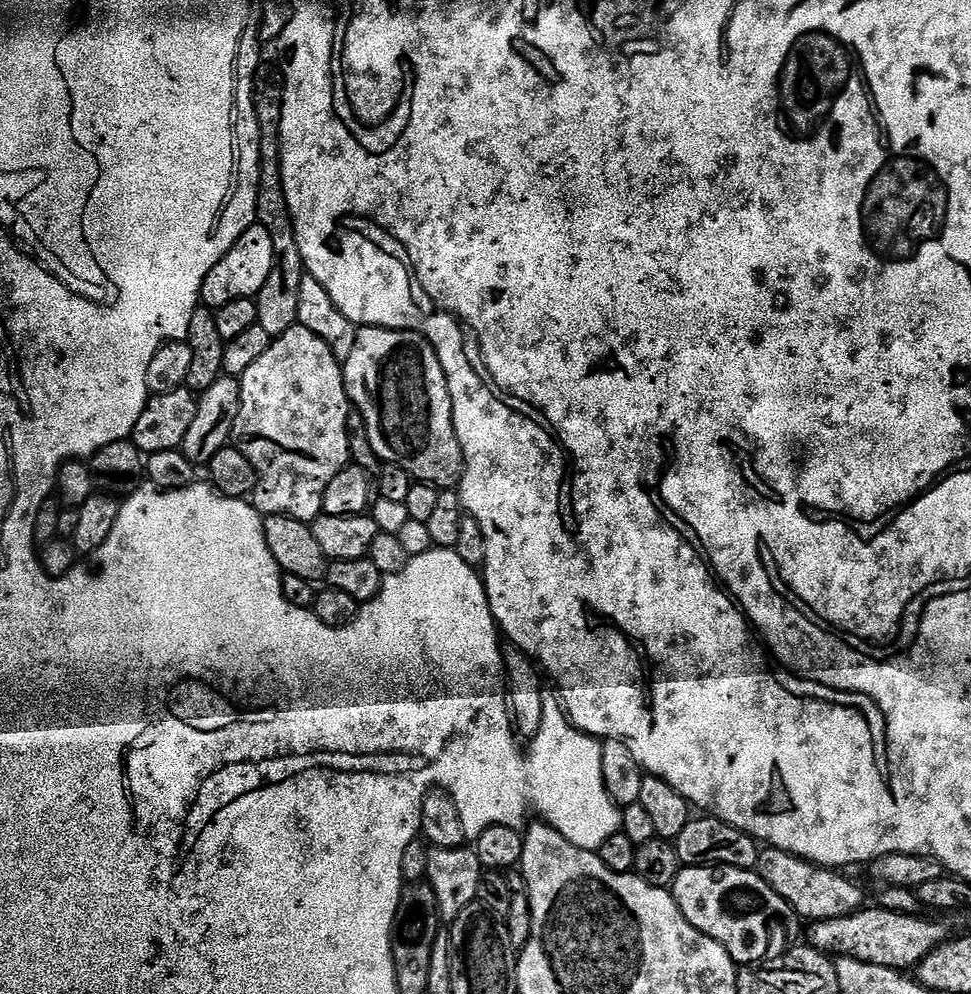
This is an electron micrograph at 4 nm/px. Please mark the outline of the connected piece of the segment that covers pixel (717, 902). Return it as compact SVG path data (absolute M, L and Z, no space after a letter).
M719 866L681 867L670 889L682 914L702 934L714 938L737 966L758 964L769 955L768 931L772 924L793 915L788 903L754 870Z

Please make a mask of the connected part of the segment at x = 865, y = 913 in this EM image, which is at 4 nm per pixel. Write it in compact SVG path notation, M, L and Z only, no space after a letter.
M865 906L859 912L842 918L811 921L807 925L807 943L818 951L836 958L849 956L858 958L858 962L870 962L874 966L910 970L950 936L947 926L942 921L923 920L922 916L907 916L879 906Z

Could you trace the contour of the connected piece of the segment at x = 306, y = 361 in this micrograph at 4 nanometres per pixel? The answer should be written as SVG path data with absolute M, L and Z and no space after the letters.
M297 322L290 330L286 330L280 336L275 337L269 343L266 354L262 354L262 358L258 358L258 362L254 362L254 366L250 366L250 370L243 372L238 379L240 381L240 405L238 406L238 414L232 423L230 440L234 447L248 459L250 466L256 472L256 486L253 488L250 497L252 507L264 516L289 516L305 522L316 520L324 511L322 494L326 494L326 486L330 484L330 478L334 478L334 474L338 474L338 470L342 470L350 462L350 456L348 456L350 401L348 391L344 388L344 369L341 361L334 358L330 346L326 346L326 342L322 342L322 338L318 338L318 334L306 330L306 326Z

